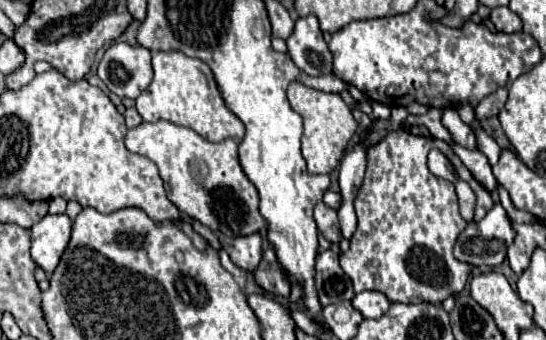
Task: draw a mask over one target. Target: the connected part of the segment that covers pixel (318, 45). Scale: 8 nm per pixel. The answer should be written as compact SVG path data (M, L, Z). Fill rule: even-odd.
M316 16L298 18L294 30L286 40L292 62L308 76L322 76L332 72L332 54L324 42Z

